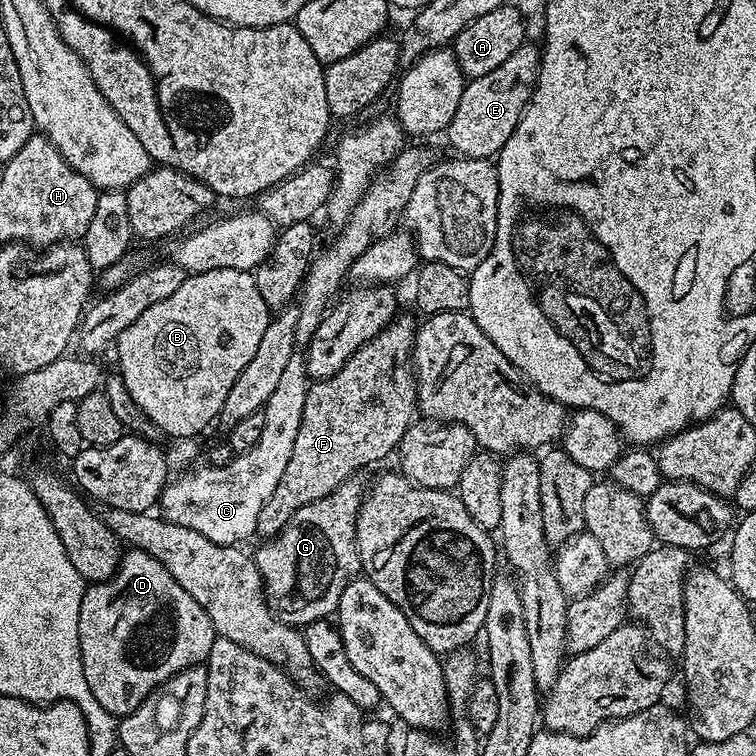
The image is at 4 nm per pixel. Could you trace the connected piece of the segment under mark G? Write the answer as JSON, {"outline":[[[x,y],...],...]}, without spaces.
{"outline":[[[349,478],[342,486],[326,494],[326,498],[318,498],[299,508],[279,534],[265,539],[261,543],[264,545],[254,552],[258,574],[264,583],[264,597],[268,599],[268,609],[283,624],[303,626],[315,620],[328,620],[335,613],[342,590],[346,590],[348,583],[361,571],[360,551],[356,548],[356,519],[364,502],[366,488],[357,480]]]}

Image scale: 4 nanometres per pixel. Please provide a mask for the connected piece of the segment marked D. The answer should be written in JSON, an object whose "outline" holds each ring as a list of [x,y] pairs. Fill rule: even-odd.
{"outline":[[[137,548],[125,551],[121,555],[118,570],[110,579],[97,584],[88,584],[84,589],[82,610],[78,610],[78,642],[82,650],[82,666],[86,674],[86,682],[90,682],[90,690],[94,694],[94,698],[98,698],[100,705],[111,716],[117,718],[128,716],[134,710],[138,710],[138,706],[142,706],[142,702],[153,695],[160,685],[165,684],[170,678],[174,678],[180,672],[185,672],[187,668],[203,665],[210,654],[210,646],[214,646],[216,639],[218,637],[210,622],[210,614],[206,614],[206,610],[202,610],[202,606],[198,606],[198,602],[194,602],[194,598],[190,598],[190,594],[186,594],[186,590],[182,590],[182,586],[178,586],[178,582],[174,582],[174,574],[170,574],[170,570],[166,570],[166,566],[162,566],[162,562],[158,562],[158,558]]]}

